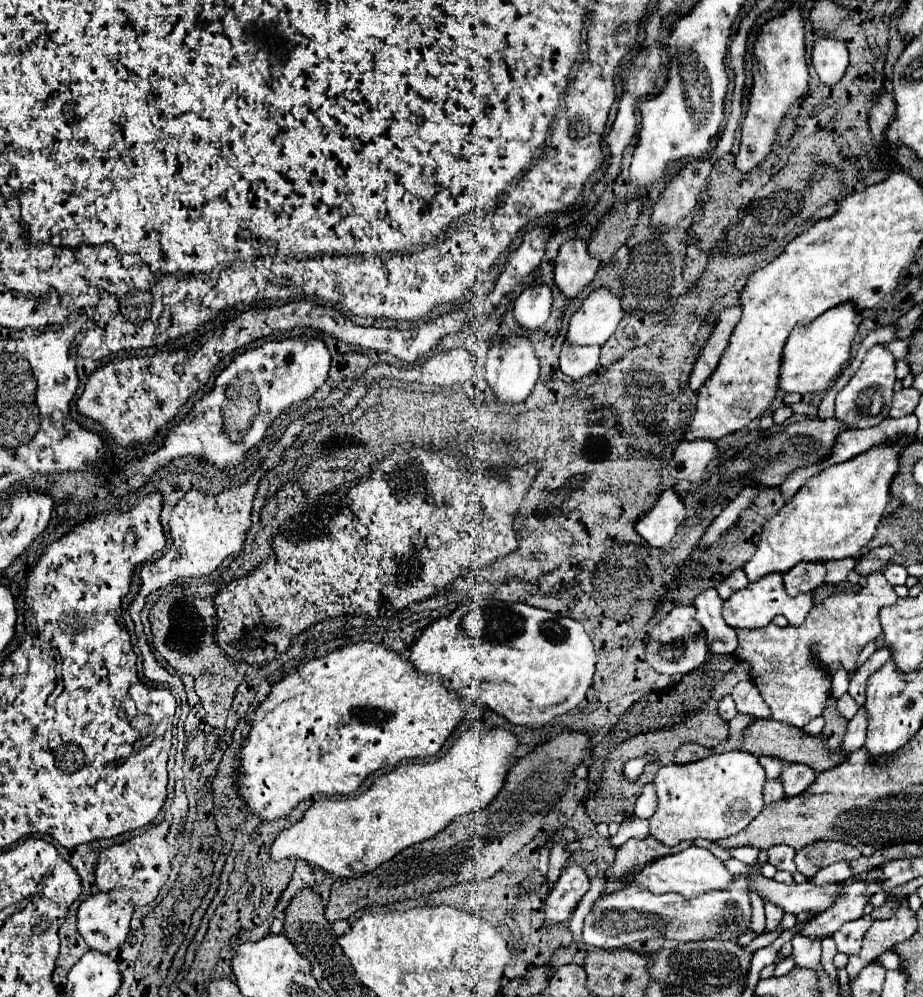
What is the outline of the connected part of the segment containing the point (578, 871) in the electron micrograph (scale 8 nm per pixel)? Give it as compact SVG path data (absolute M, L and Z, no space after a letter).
M569 859L561 871L559 881L551 887L551 893L545 903L545 919L549 925L563 923L571 917L581 897L589 891L589 877L581 867L581 861Z

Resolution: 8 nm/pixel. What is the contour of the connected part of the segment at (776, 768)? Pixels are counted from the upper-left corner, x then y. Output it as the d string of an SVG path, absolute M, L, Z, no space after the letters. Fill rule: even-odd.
M761 756L758 759L761 766L765 769L768 780L775 779L775 777L780 775L783 768L783 762L781 760L769 756Z

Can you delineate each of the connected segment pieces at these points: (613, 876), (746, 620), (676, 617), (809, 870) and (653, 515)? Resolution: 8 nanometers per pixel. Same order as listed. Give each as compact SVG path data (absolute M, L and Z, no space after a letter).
M651 835L643 841L629 839L627 843L623 843L621 847L615 849L615 861L613 861L613 865L609 869L609 877L607 877L609 893L629 887L633 873L639 873L645 865L657 861L659 857L679 853L692 845L693 841L683 841L677 846L665 847L661 841L653 839Z
M769 573L769 577L761 577L755 583L749 583L745 589L735 591L725 603L723 603L723 619L733 629L759 629L765 627L775 615L785 615L789 623L801 625L805 621L805 615L813 607L813 593L801 593L797 597L789 597L783 587L781 573Z
M679 605L669 611L653 629L647 643L647 663L663 675L685 675L705 661L705 633L695 621L693 605Z
M819 841L813 843L805 849L801 849L795 855L795 865L797 871L803 873L807 879L811 879L819 869L837 863L837 861L853 861L861 857L861 853L857 849L853 849L851 845L839 843L839 841Z
M665 489L657 505L637 521L635 529L649 545L667 547L683 519L685 519L683 499L673 489Z

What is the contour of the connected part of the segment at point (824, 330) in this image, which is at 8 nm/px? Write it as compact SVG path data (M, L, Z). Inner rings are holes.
M845 301L829 309L829 313L821 315L817 321L813 321L813 325L807 325L805 329L797 329L797 333L791 333L781 363L781 391L805 395L823 393L825 389L829 389L851 361L851 345L859 335L859 325L859 309L855 307L855 303Z

